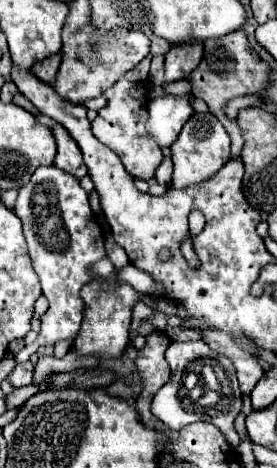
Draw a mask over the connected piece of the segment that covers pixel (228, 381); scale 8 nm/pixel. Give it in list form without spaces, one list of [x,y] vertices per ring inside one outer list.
[[[172,342],[166,350],[166,360],[170,364],[172,376],[158,390],[152,400],[152,414],[160,418],[168,428],[180,430],[192,422],[210,422],[220,428],[224,438],[232,448],[240,444],[234,430],[234,418],[242,408],[242,394],[238,388],[236,372],[232,362],[214,352],[206,342]]]

